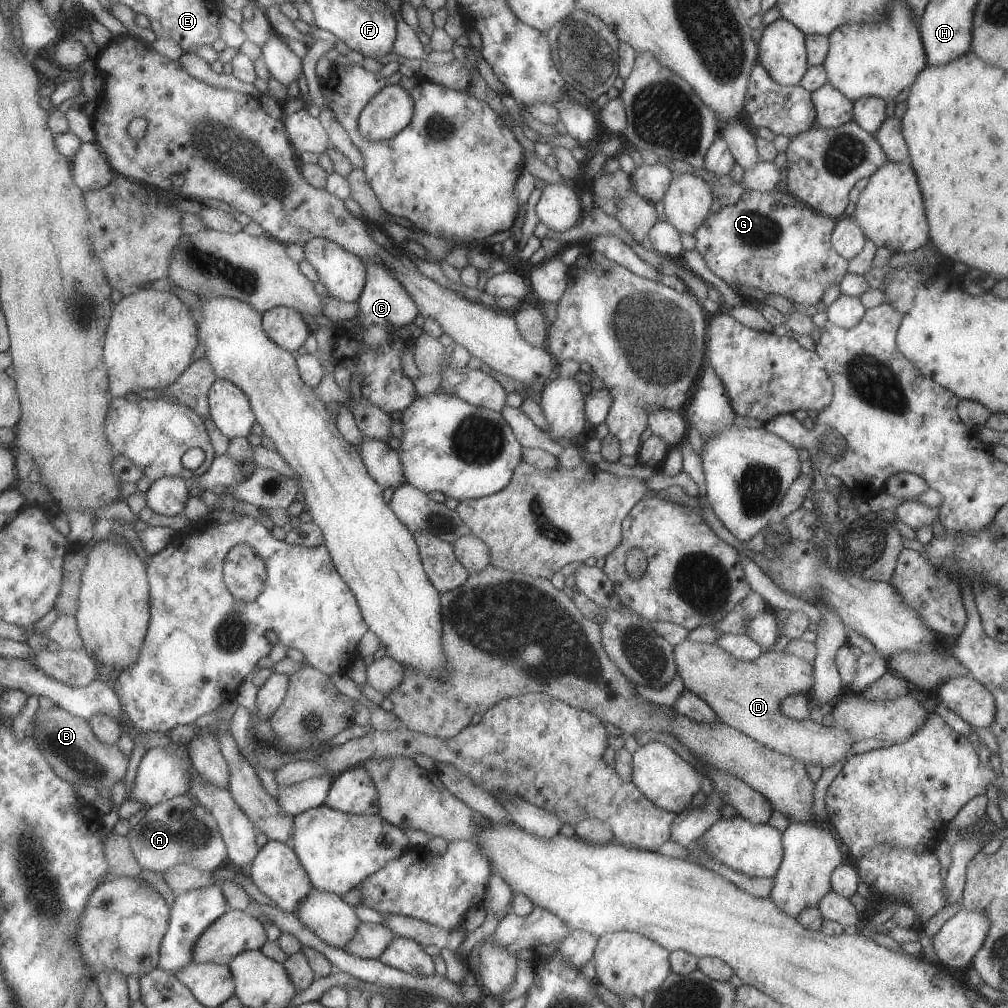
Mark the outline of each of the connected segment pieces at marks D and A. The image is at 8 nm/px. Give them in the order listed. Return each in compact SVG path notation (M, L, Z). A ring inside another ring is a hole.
M683 640L672 648L674 662L684 687L701 698L724 725L745 734L765 748L793 758L799 764L825 770L837 762L847 762L851 746L856 742L837 725L823 726L810 721L782 717L779 703L791 694L808 694L813 685L813 664L781 652L763 651L751 662L739 662L713 644Z
M180 795L148 809L145 816L129 832L132 852L140 867L160 872L177 864L189 864L203 872L219 869L228 858L228 844L221 835L213 814L191 799Z

